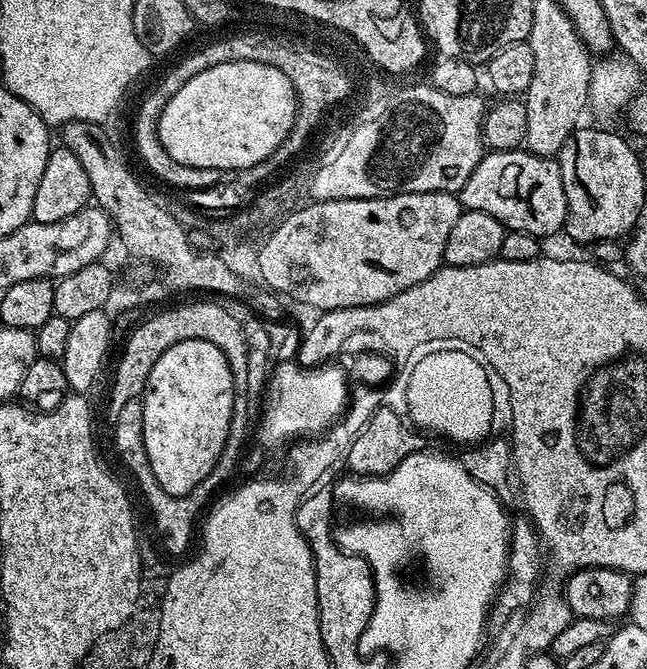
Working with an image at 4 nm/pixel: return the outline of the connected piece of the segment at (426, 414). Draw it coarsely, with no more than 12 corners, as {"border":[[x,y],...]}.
{"border":[[442,350],[412,366],[411,425],[467,446],[491,435],[484,362]]}

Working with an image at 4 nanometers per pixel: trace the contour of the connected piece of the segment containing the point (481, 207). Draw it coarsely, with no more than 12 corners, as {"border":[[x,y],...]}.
{"border":[[527,150],[480,157],[469,212],[541,238],[568,216],[559,163]]}

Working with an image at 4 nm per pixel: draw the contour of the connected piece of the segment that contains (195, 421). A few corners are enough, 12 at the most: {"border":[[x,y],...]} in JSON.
{"border":[[178,342],[142,395],[166,494],[214,470],[237,391],[222,350]]}

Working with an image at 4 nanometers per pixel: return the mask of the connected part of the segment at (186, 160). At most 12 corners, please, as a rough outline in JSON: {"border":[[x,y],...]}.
{"border":[[210,64],[158,113],[173,165],[252,168],[294,126],[296,85]]}

